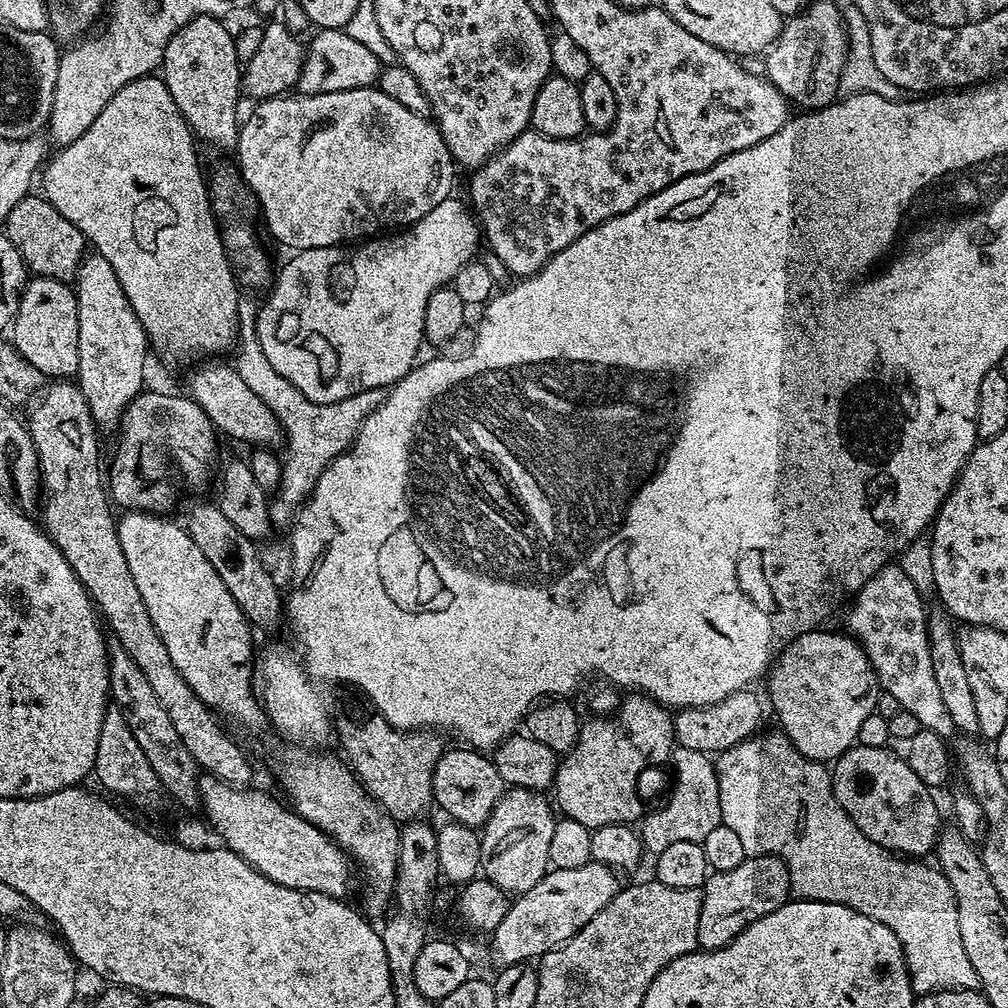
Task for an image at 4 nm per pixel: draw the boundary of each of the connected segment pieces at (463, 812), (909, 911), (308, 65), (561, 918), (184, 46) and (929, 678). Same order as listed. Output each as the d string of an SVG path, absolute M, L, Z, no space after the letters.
M468 746L459 747L449 747L441 752L438 764L434 766L432 798L435 807L440 807L448 815L445 817L451 818L455 823L480 830L504 795L506 785L494 762L483 751L473 750Z
M761 731L759 734L750 736L747 740L741 741L730 749L719 753L715 757L714 763L718 780L718 797L721 798L721 818L723 824L730 826L734 834L738 834L742 842L742 850L748 856L778 856L781 862L786 866L790 874L790 886L792 887L791 895L802 900L821 900L822 902L834 902L835 904L845 904L850 906L850 910L858 910L858 914L866 914L866 918L874 918L874 922L882 922L882 926L890 926L894 934L898 934L898 942L902 942L904 947L904 957L908 973L912 975L912 990L917 997L925 996L931 992L941 992L947 988L972 988L976 975L970 966L970 958L966 958L966 950L962 950L962 934L958 934L958 910L956 909L956 899L954 890L950 890L950 882L940 872L939 867L933 866L928 862L921 862L916 858L905 858L888 848L878 846L878 842L870 842L858 826L842 810L838 798L832 789L831 771L821 761L806 758L798 749L793 746L783 731L776 732Z
M321 28L315 34L317 36L312 41L307 41L298 83L299 91L303 95L371 88L379 81L382 67L379 58L366 50L366 46L361 46L357 40L350 38L350 34L346 34L342 28Z
M589 862L586 866L574 866L574 870L562 870L552 868L543 876L536 885L530 886L530 890L519 893L509 903L506 910L506 918L498 922L496 929L490 933L492 940L492 960L496 963L497 969L505 968L511 964L523 964L535 961L541 956L545 956L550 950L554 950L560 944L565 944L570 937L578 934L606 902L610 902L616 896L618 883L616 884L617 873L609 868L607 864L597 864Z
M199 16L186 26L179 28L166 46L162 79L166 90L170 90L170 98L174 98L182 118L191 128L193 137L200 142L205 140L212 148L232 150L235 149L238 135L236 111L240 108L240 100L242 101L242 56L238 51L237 37L235 40L224 24L227 23L223 19L214 16Z
M893 562L878 570L878 574L874 574L874 578L870 578L870 582L866 582L866 586L862 586L862 590L856 593L852 600L854 604L848 614L847 631L863 646L879 679L881 689L893 694L894 698L898 699L901 709L913 714L921 727L950 740L955 737L957 729L953 724L953 718L946 712L946 706L943 705L943 697L940 695L938 682L935 681L934 666L931 665L928 610L927 607L924 608L911 574L898 565L899 563Z

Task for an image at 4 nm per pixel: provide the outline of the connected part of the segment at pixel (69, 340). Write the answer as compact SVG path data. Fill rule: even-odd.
M33 275L20 295L16 317L10 325L10 343L21 357L36 366L46 378L72 378L78 370L78 302L71 283L49 276Z

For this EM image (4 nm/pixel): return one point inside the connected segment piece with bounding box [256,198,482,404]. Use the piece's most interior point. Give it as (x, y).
(339, 321)

